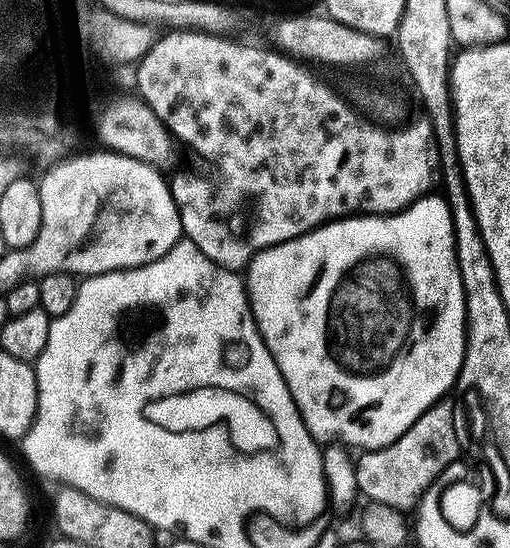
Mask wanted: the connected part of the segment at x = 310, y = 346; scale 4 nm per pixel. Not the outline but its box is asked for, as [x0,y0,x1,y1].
[248,194,466,450]

